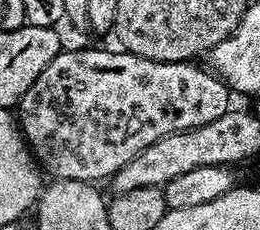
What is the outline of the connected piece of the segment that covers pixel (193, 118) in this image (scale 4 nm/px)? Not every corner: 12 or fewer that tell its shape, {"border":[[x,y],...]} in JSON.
{"border":[[60,51],[19,100],[48,178],[221,119],[202,64]]}

